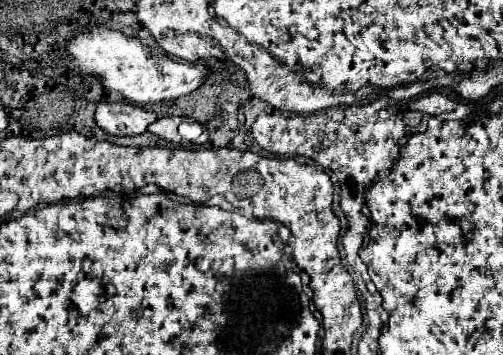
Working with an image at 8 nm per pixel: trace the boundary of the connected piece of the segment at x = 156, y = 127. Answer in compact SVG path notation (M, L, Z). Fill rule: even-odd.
M164 117L164 119L154 121L148 127L148 131L162 137L162 139L166 139L166 141L170 141L170 143L174 143L174 145L186 145L186 141L178 133L178 125L182 121L184 121L184 117Z

